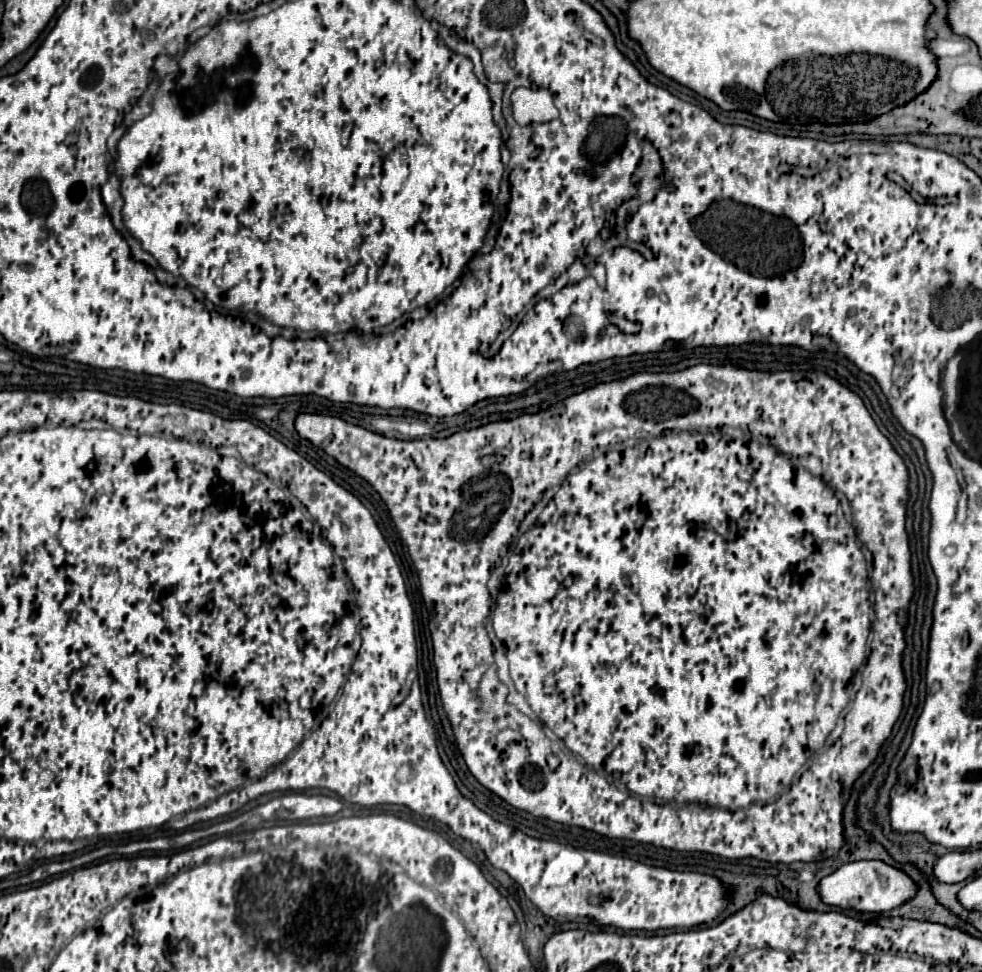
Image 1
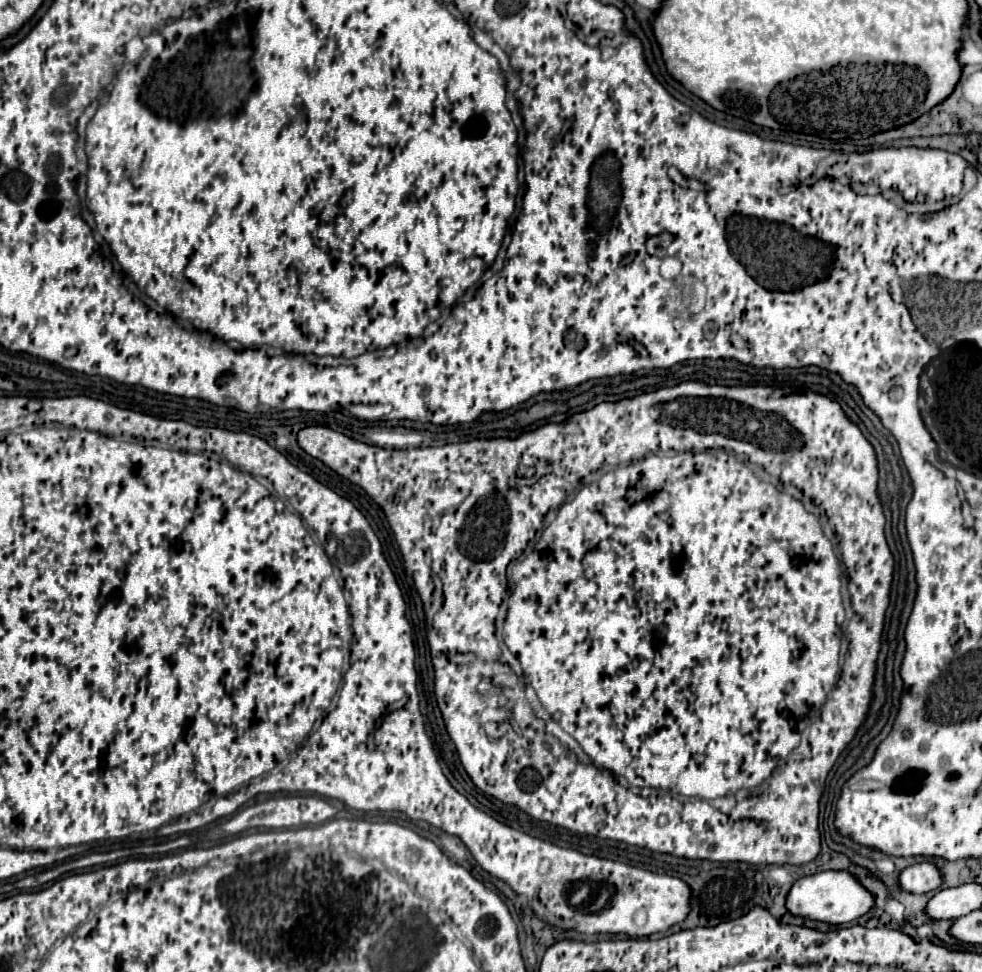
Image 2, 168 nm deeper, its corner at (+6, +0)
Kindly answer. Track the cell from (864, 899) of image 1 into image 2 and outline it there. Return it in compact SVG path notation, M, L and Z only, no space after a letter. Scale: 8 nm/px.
M825 870L813 876L799 878L787 896L787 910L791 914L813 918L831 924L847 924L867 914L875 906L875 896L847 870Z

